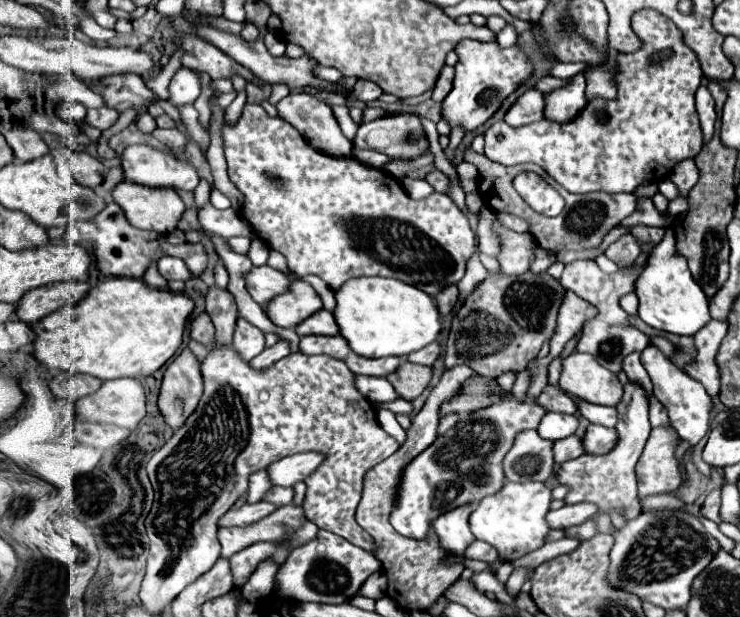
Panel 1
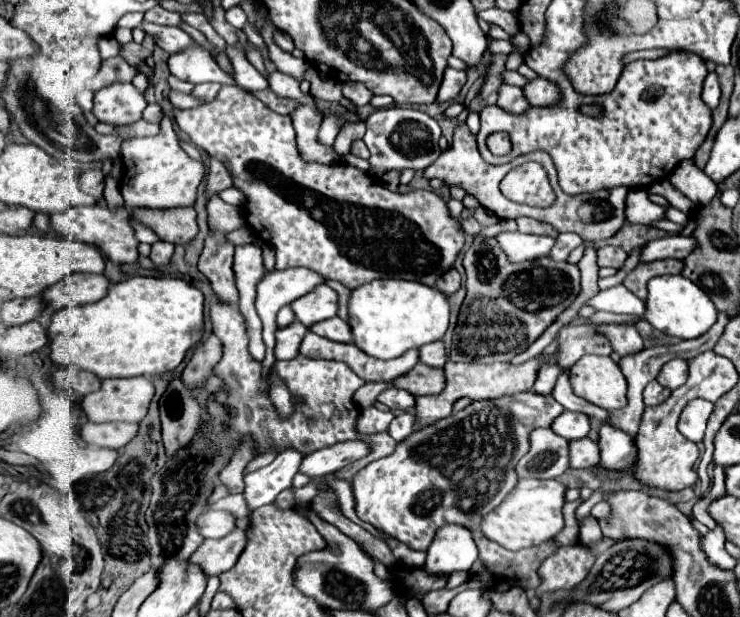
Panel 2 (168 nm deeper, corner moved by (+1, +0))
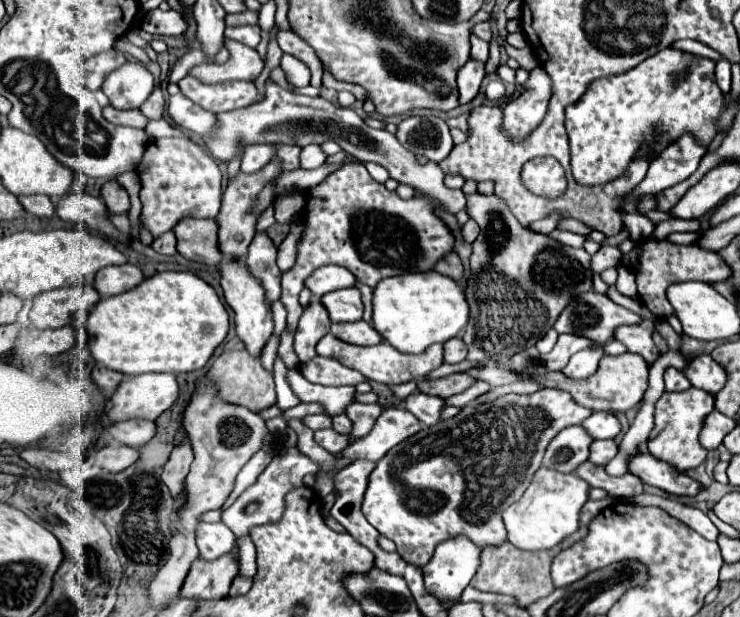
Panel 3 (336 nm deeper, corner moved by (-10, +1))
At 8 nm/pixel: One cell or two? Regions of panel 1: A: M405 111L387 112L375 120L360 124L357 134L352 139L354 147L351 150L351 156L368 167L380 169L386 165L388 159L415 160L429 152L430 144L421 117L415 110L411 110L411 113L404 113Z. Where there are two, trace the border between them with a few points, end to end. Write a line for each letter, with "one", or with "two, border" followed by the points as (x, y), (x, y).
A: two, border (354, 146), (377, 150), (384, 154), (387, 159)

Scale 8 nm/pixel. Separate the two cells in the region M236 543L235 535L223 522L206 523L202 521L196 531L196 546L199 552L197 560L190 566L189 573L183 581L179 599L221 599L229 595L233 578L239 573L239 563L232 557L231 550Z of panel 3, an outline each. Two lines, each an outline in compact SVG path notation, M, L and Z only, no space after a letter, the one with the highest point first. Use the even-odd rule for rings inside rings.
M202 521L196 531L196 546L199 558L216 560L224 554L230 554L236 543L235 535L223 522L206 523Z
M231 553L211 561L197 557L183 581L179 599L226 598L233 578L239 573L238 565L238 560Z

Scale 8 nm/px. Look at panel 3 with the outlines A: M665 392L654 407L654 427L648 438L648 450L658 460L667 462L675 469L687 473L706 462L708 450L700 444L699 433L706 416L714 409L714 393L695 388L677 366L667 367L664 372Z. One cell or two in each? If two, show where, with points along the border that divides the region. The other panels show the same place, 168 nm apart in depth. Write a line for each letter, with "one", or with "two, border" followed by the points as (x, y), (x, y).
A: two, border (692, 385), (684, 390), (665, 391)

